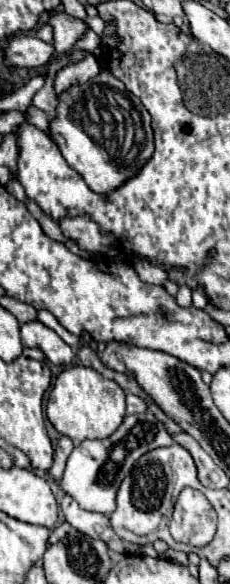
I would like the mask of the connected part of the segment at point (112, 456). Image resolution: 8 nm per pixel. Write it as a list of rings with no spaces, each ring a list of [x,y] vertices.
[[[152,413],[142,415],[126,415],[122,425],[106,439],[82,441],[68,457],[64,477],[60,481],[62,491],[72,495],[78,505],[86,511],[96,511],[110,515],[116,509],[116,491],[122,479],[132,471],[134,463],[148,451],[172,445],[172,437],[164,431],[164,423],[160,423]]]

